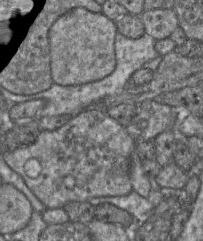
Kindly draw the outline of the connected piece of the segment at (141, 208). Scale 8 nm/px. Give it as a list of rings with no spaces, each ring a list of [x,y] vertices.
[[[149,177],[151,184],[151,192],[148,198],[139,195],[132,190],[129,194],[124,196],[103,196],[89,199],[89,203],[94,207],[108,203],[120,209],[129,212],[134,218],[142,217],[146,213],[153,213],[153,209],[159,205],[162,196],[162,187],[158,185],[155,178]]]

